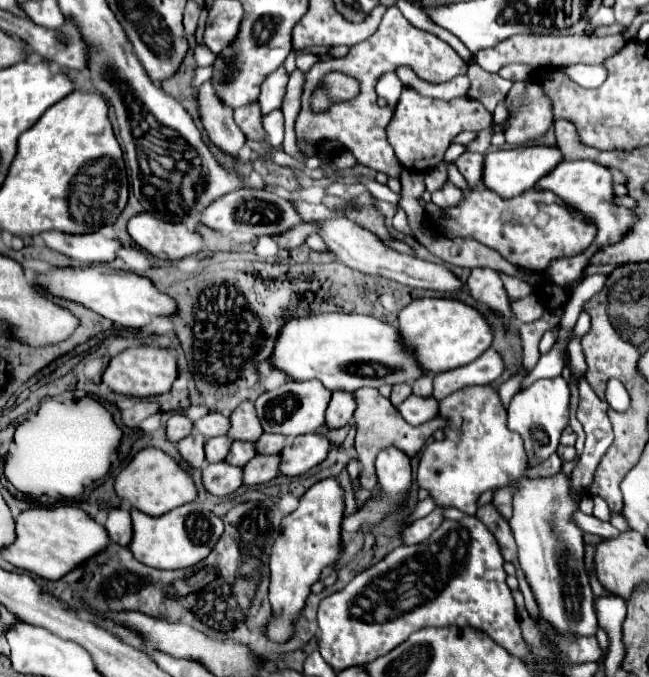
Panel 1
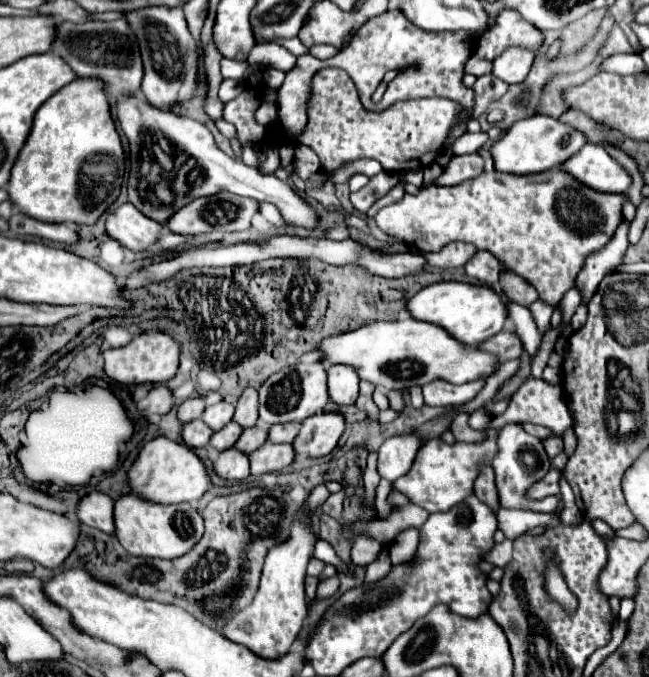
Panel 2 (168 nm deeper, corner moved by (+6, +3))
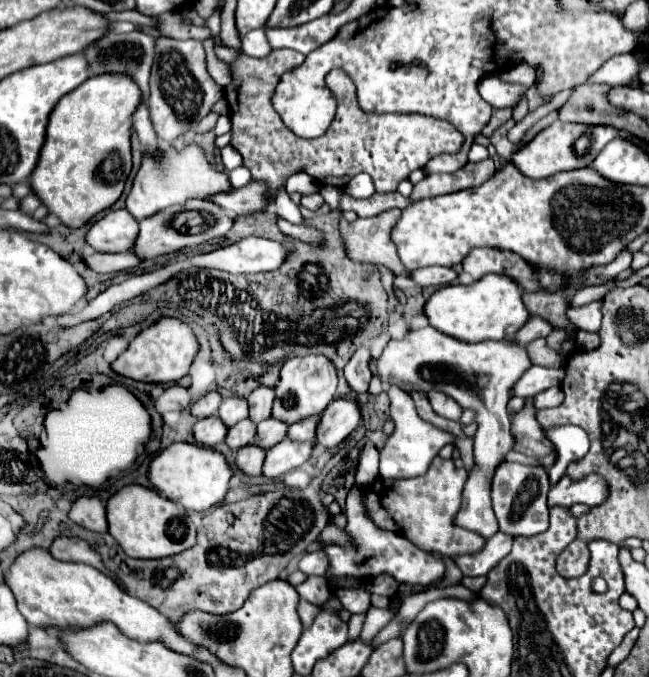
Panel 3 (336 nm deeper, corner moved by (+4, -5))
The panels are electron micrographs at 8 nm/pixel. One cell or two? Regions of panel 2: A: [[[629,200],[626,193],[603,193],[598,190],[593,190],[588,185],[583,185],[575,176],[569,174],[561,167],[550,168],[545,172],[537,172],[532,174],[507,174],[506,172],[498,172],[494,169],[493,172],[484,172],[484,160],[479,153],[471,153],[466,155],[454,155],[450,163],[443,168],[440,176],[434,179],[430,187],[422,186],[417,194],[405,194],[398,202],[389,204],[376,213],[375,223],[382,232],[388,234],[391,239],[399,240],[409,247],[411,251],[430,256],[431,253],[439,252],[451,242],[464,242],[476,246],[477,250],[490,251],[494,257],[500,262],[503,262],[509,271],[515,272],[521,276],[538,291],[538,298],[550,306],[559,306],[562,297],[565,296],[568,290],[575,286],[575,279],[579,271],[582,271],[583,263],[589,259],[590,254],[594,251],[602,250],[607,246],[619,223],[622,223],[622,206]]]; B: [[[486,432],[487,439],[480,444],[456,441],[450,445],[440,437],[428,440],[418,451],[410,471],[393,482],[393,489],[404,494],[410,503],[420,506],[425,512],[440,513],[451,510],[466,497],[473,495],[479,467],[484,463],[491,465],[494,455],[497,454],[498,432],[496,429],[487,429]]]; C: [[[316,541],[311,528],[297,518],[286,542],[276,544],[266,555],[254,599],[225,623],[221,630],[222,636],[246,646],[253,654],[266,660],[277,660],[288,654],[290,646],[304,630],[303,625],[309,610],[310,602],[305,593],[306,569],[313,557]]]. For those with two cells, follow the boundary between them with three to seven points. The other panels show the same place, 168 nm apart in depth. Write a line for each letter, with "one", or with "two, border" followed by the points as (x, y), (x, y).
A: two, border (484, 172), (455, 185), (432, 185)
B: one
C: one

